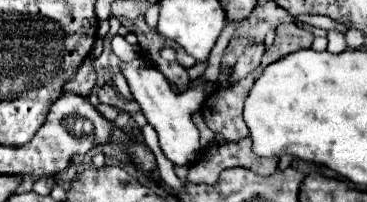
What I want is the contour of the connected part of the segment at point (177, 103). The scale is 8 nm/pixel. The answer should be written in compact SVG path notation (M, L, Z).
M142 58L122 62L122 74L130 86L134 100L140 104L148 124L158 132L158 140L160 140L160 148L164 156L174 166L192 166L200 158L200 152L202 152L202 146L198 140L198 128L192 122L192 112L200 110L200 106L204 104L204 98L206 98L204 90L194 88L182 94L174 94L164 74L148 66Z

